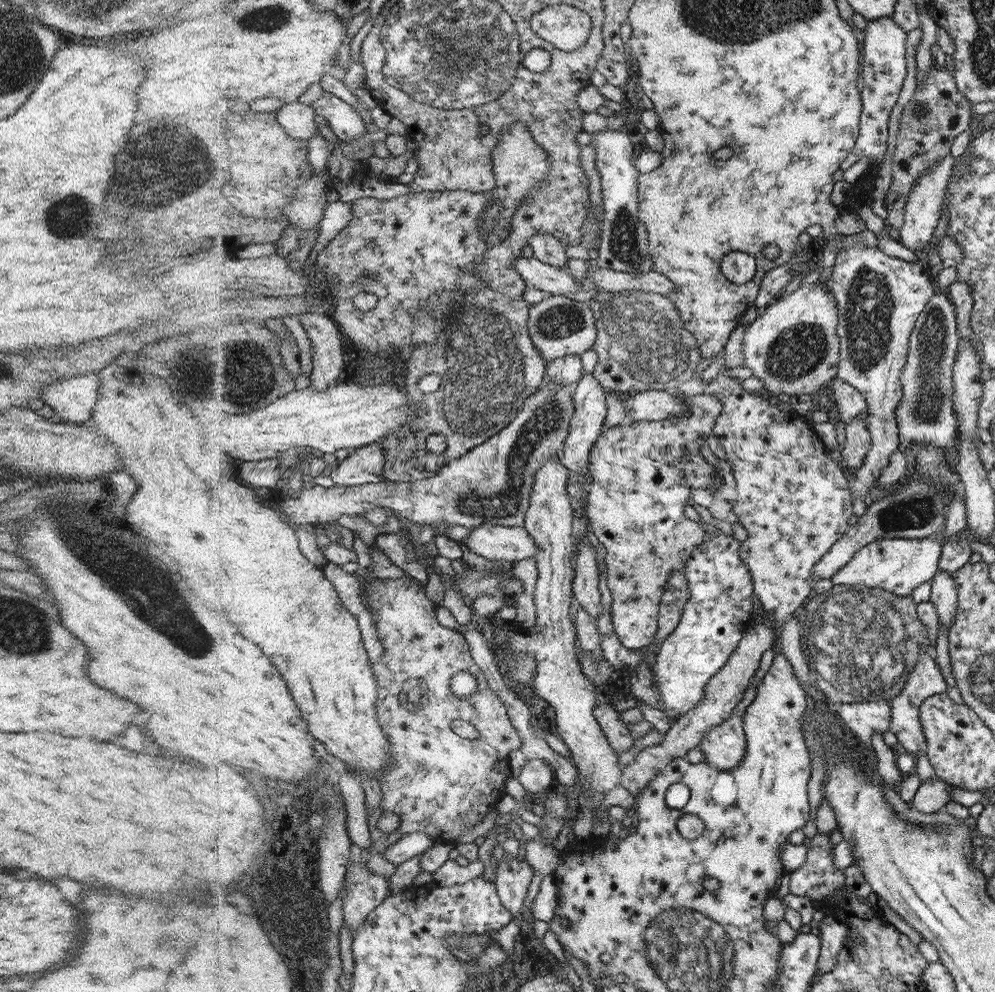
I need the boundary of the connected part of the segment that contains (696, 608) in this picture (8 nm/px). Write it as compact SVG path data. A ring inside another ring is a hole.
M708 534L686 561L690 598L680 622L655 654L653 685L660 694L666 716L674 720L696 708L707 692L707 684L739 647L742 632L752 624L752 583L749 566L738 556L737 539Z

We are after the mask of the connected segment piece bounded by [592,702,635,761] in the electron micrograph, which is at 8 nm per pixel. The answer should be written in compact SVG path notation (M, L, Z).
M597 702L592 715L598 721L600 728L604 731L609 743L615 750L618 761L618 757L621 754L628 753L635 742L626 724L621 720L620 713L614 709L612 703L605 704Z

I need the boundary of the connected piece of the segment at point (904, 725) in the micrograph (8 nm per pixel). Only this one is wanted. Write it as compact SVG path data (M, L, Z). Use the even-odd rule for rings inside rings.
M921 650L921 656L919 656L917 666L910 672L906 688L901 691L897 698L890 701L891 721L889 730L897 736L897 742L900 742L907 752L913 756L927 752L926 737L919 717L920 706L926 698L933 696L933 694L946 693L946 691L947 685L936 664L935 658L926 653L926 650Z

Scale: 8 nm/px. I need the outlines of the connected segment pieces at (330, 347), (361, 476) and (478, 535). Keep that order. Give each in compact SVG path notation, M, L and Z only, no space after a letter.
M309 311L303 314L301 322L314 350L314 369L310 376L313 386L323 391L343 383L349 367L344 360L342 330L337 321L331 313Z
M379 442L357 450L346 462L342 462L329 477L337 486L352 487L369 483L386 482L387 456Z
M482 524L461 540L472 552L490 561L515 563L536 557L538 547L524 527Z

